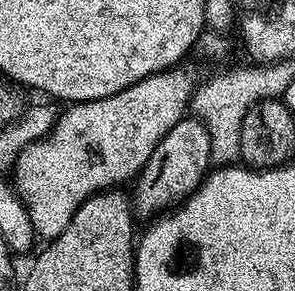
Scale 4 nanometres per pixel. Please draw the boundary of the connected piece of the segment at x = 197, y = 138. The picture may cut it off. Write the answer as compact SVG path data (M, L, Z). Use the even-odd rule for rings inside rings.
M185 118L177 122L177 126L173 126L173 130L169 130L161 142L157 142L157 150L153 150L149 162L145 162L142 172L134 181L134 211L140 217L155 218L164 210L178 205L196 192L212 164L210 130L196 118Z

